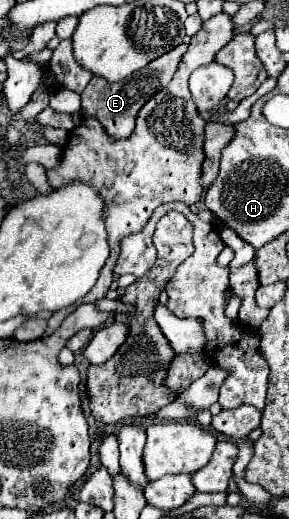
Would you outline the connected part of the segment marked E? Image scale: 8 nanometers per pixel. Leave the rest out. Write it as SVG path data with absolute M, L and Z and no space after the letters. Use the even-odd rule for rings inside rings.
M186 44L176 46L174 50L166 52L164 56L156 58L154 62L150 62L146 68L142 68L142 70L134 72L132 76L124 78L122 82L106 82L104 78L94 76L82 92L82 112L86 116L98 118L98 122L102 124L106 134L112 136L114 140L128 138L134 132L138 110L148 102L148 98L152 98L156 92L160 92L162 88L166 88L170 84L170 80L172 80L174 72L178 70L180 58L184 56L186 48L188 48Z

